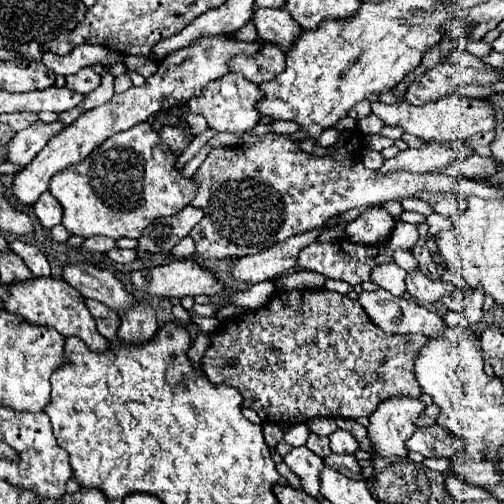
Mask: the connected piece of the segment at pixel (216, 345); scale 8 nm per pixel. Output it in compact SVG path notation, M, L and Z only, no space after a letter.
M291 290L291 292L277 292L271 298L271 302L265 304L263 308L247 312L239 318L233 318L229 322L221 324L219 330L215 332L211 346L207 348L207 352L201 360L201 370L213 384L229 384L229 386L239 388L239 392L245 398L243 406L255 410L265 424L289 424L289 426L293 426L293 424L305 424L307 420L317 418L317 416L323 416L323 418L359 418L359 416L369 416L379 402L383 402L391 396L399 396L399 394L415 396L415 398L421 396L421 388L415 380L413 364L415 364L415 356L419 354L419 350L423 348L425 342L427 342L427 336L423 336L423 334L387 334L387 332L379 330L379 326L375 326L367 318L367 314L359 306L359 302L351 300L343 294L337 294L337 292L331 292L331 290Z

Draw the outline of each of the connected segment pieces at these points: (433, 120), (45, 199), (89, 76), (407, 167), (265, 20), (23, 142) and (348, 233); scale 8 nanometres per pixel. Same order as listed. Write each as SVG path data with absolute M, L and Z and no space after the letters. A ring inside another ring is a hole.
M449 94L447 98L441 98L437 102L427 102L423 106L411 106L409 102L401 100L397 104L385 104L385 102L371 102L371 112L385 120L389 126L401 126L405 132L415 134L421 140L439 140L439 142L451 142L457 138L469 138L477 132L495 130L495 106L491 100L485 98L467 98L459 94Z
M43 192L39 196L39 200L33 204L33 210L35 210L35 216L39 218L43 228L51 230L53 226L61 224L61 216L63 216L61 204L49 192Z
M85 66L79 72L67 76L67 88L81 92L81 94L93 92L99 86L99 82L101 82L101 76L97 72L93 72L93 68L89 68L89 66Z
M427 144L419 150L407 148L399 152L395 158L385 160L385 164L377 170L377 174L393 174L393 172L427 172L427 170L439 170L447 164L451 164L461 154L453 148L443 148L439 144Z
M257 8L251 20L261 40L277 44L281 50L289 50L297 36L303 32L303 28L283 8Z
M39 122L39 124L33 124L33 126L17 132L15 138L7 144L9 160L19 166L27 166L43 150L43 146L63 128L65 126L61 122L53 122L53 124Z
M381 206L369 208L357 220L345 226L343 238L351 238L351 242L363 242L365 246L379 246L379 242L385 242L385 238L389 238L393 224L395 222L387 210Z

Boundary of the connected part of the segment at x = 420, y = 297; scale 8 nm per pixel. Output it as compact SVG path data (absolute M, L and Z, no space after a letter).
M421 270L407 272L405 284L407 284L407 292L413 296L413 300L417 300L421 304L439 302L443 294L451 292L451 286L447 286L441 280L429 280Z

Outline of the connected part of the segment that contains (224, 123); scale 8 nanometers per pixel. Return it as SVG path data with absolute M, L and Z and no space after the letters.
M225 74L219 80L213 80L207 84L205 92L201 92L199 96L193 96L187 106L191 108L191 112L195 114L203 114L207 118L207 124L211 128L215 128L217 132L245 132L251 130L253 126L257 126L259 122L259 112L255 110L255 102L261 98L259 94L259 86L249 82L243 74Z

